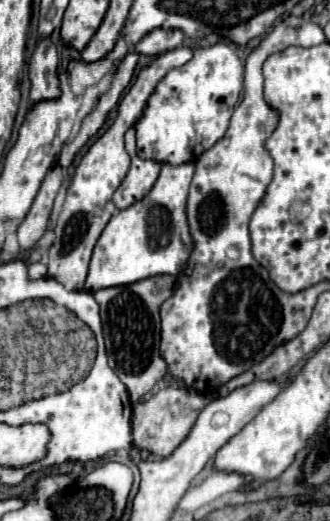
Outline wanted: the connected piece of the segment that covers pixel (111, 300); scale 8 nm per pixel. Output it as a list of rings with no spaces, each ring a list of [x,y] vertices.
[[[160,275],[136,281],[132,285],[120,285],[112,289],[96,291],[100,305],[104,341],[108,351],[108,365],[126,385],[130,399],[138,403],[158,381],[166,377],[168,365],[160,357],[160,305],[174,293],[176,277]]]

